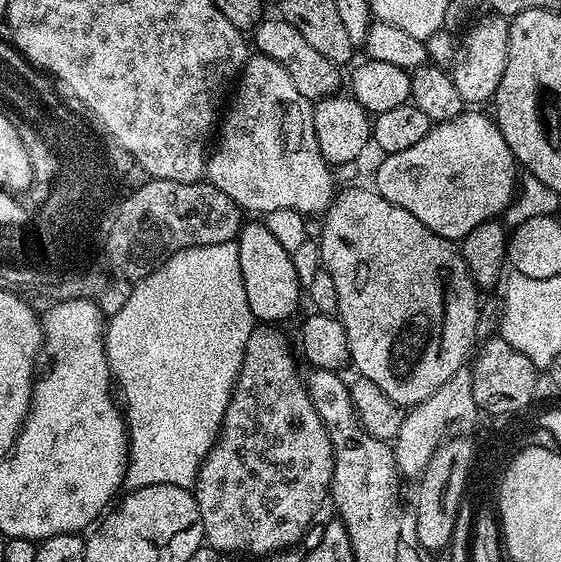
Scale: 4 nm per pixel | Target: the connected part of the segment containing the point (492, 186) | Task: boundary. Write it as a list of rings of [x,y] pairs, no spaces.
[[[465,112],[454,120],[437,122],[414,148],[383,155],[379,160],[376,193],[390,204],[406,208],[426,228],[449,240],[463,240],[478,224],[499,219],[518,189],[512,153],[489,115]]]

